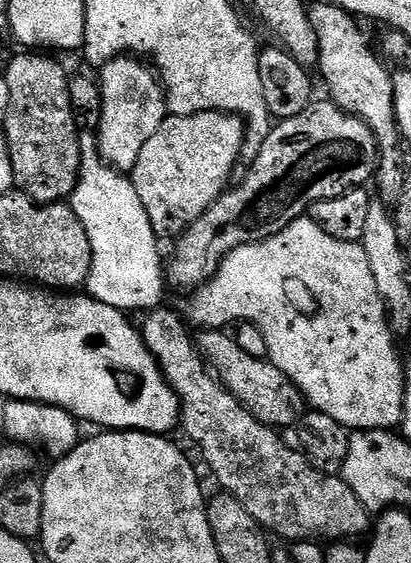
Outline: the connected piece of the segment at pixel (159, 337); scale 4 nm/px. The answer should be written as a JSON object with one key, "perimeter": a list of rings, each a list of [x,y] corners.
{"perimeter":[[[146,315],[145,325],[142,323],[139,331],[145,337],[145,344],[151,350],[151,354],[161,365],[166,380],[181,400],[180,427],[182,429],[185,427],[186,434],[201,447],[210,470],[225,487],[222,489],[239,502],[243,502],[247,514],[251,514],[251,518],[255,518],[258,524],[264,526],[270,533],[273,531],[286,536],[289,542],[318,538],[325,542],[349,542],[354,538],[361,538],[357,536],[363,535],[365,531],[366,535],[371,528],[371,520],[369,524],[371,513],[363,506],[363,502],[359,502],[359,498],[355,498],[351,486],[347,486],[340,475],[320,472],[304,451],[297,449],[296,452],[291,445],[281,441],[280,431],[269,428],[255,419],[225,389],[225,385],[218,381],[203,359],[194,337],[193,340],[189,337],[189,332],[179,317],[169,316],[162,324],[157,324],[155,316]]]}

